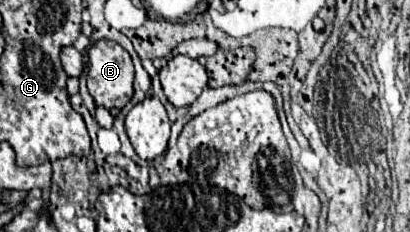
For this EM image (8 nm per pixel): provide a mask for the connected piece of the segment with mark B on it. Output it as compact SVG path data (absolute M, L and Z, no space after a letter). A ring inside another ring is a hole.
M97 40L87 50L85 64L87 64L87 88L95 104L111 110L111 108L123 108L131 100L135 70L133 70L131 56L119 44L115 44L113 40Z

